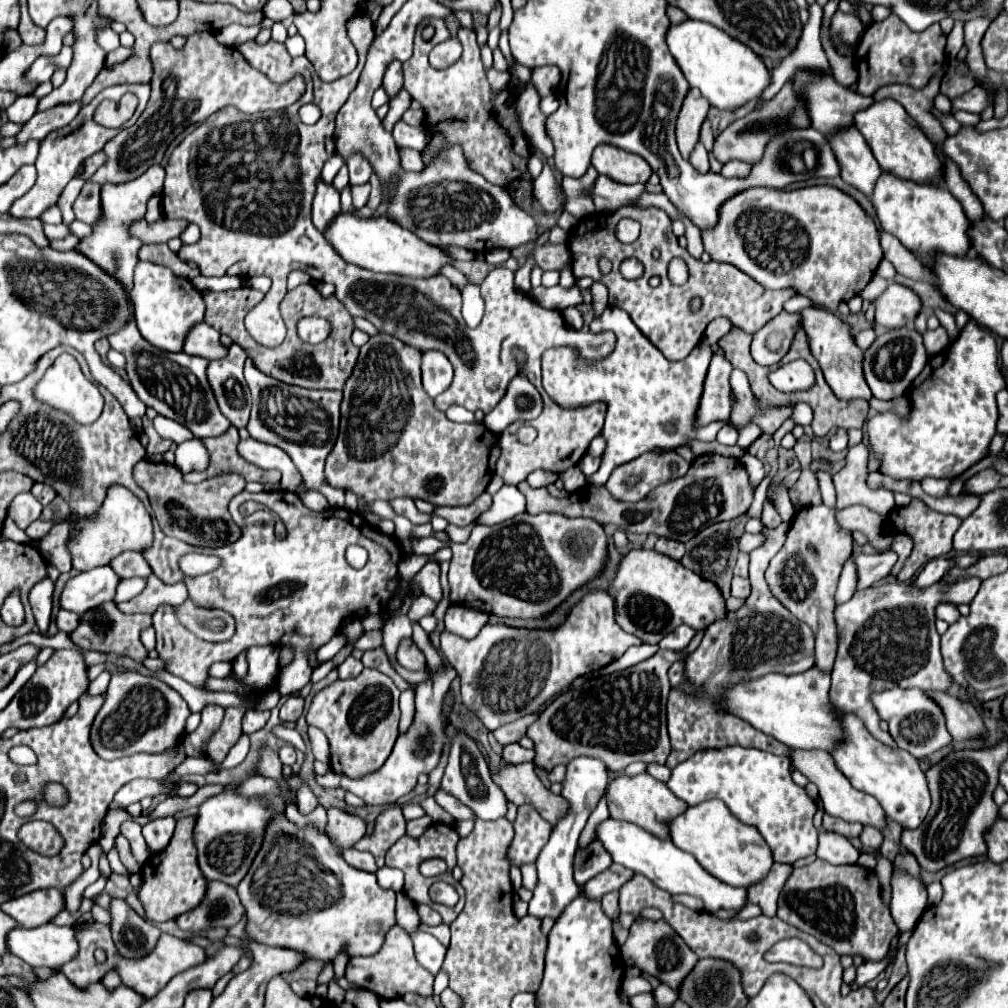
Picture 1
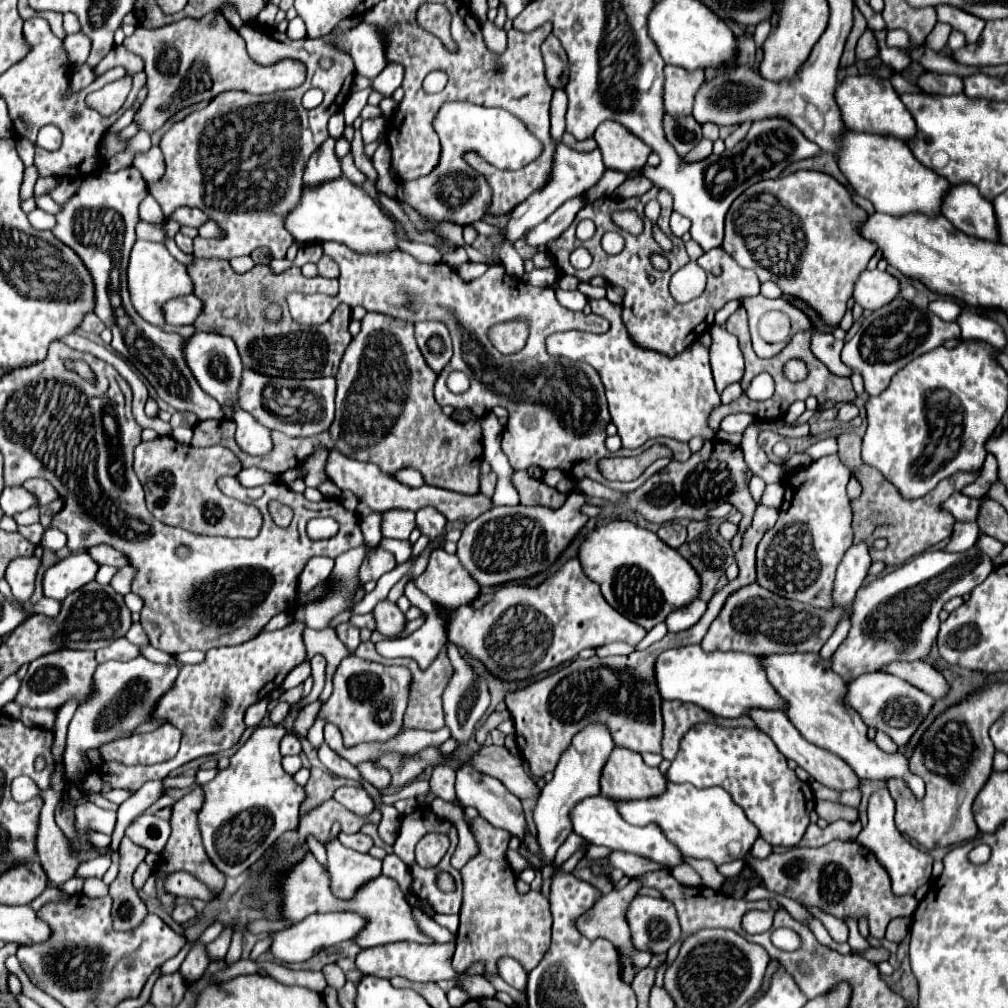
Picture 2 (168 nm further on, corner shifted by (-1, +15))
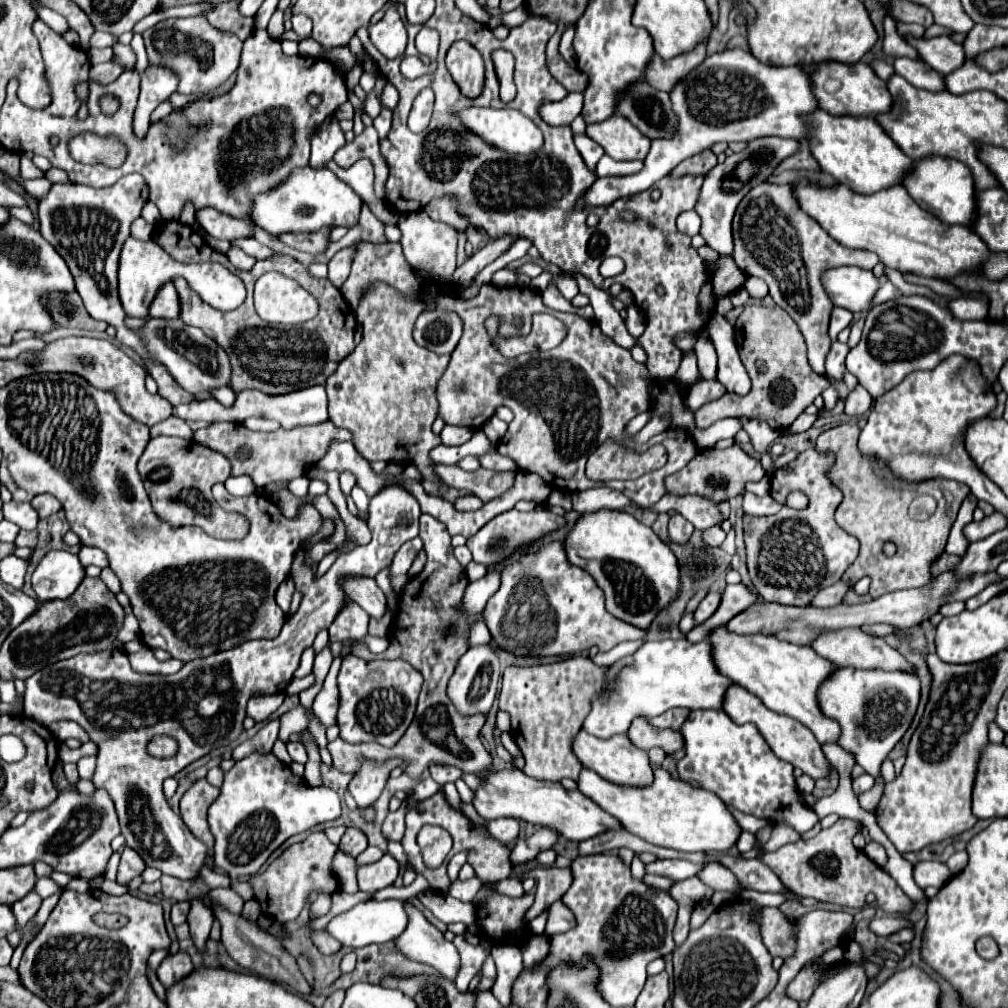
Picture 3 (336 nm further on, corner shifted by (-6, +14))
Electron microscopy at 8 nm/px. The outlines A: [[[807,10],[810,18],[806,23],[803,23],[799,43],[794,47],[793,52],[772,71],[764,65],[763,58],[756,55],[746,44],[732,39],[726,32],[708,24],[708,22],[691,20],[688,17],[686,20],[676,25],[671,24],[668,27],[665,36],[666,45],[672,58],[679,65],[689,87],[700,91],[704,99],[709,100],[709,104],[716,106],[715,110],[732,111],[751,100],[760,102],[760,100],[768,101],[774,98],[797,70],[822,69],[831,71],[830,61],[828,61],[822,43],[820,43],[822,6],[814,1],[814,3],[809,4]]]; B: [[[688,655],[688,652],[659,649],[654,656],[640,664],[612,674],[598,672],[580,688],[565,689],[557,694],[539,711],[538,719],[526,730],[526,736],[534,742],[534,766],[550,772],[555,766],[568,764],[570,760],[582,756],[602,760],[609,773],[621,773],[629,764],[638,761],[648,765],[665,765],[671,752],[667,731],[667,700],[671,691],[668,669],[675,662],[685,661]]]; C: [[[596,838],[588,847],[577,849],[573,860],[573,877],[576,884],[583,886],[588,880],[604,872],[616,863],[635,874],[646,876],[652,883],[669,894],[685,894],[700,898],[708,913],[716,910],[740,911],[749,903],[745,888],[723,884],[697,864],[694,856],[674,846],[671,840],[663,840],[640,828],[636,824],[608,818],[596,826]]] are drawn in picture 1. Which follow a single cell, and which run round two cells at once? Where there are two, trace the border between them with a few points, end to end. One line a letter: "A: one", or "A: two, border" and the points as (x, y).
A: two, border (771, 71), (770, 82), (762, 92), (760, 99)
B: one
C: two, border (595, 839), (609, 855), (612, 863)

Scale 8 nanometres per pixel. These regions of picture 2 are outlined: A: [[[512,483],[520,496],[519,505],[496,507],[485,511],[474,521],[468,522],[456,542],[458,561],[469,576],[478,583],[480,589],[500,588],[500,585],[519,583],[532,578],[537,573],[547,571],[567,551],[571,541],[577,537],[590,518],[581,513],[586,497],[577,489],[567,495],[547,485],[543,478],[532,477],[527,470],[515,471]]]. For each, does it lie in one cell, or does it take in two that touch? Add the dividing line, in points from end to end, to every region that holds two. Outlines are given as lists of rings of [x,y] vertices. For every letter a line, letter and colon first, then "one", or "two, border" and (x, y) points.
A: two, border (568, 495), (564, 502), (556, 508), (542, 504), (523, 504), (520, 502)

